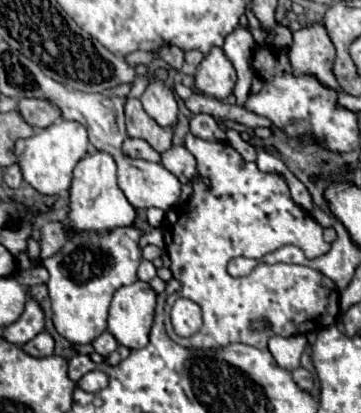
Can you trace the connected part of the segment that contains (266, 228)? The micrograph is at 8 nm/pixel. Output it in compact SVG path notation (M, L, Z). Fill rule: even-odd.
M187 133L185 147L197 159L193 195L187 203L165 213L165 245L173 277L181 283L181 289L175 295L187 297L201 307L203 327L193 337L179 337L173 333L169 309L175 299L167 299L165 329L169 337L191 349L215 349L237 341L265 349L269 337L291 337L333 325L339 315L337 287L331 279L311 267L259 263L247 277L235 279L227 275L227 263L231 259L261 259L283 245L297 245L307 259L315 259L329 251L331 245L323 239L323 227L309 211L295 205L285 177L259 171L257 163L243 161L229 143L207 141ZM201 177L209 179L209 189L201 183ZM253 319L267 319L271 327L253 333L249 331Z

